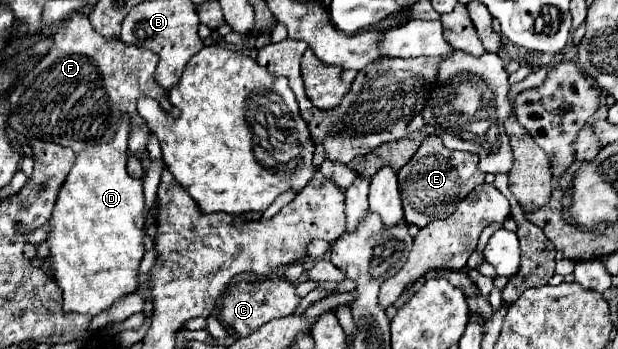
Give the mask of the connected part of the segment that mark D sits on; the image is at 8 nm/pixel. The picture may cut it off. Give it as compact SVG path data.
M123 117L115 129L115 137L109 143L83 149L67 175L67 181L61 185L55 209L47 221L49 237L49 261L57 285L63 291L63 311L87 313L95 317L97 313L109 309L119 297L133 293L137 289L137 267L145 253L143 249L143 182L131 177L125 169L127 163L127 135L129 121Z

